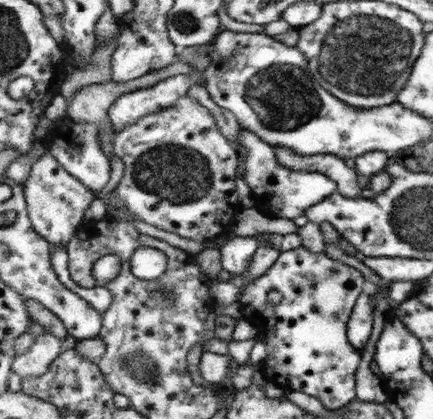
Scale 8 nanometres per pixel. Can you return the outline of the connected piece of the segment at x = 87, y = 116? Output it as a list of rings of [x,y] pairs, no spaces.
[[[175,61],[171,66],[164,68],[163,70],[154,70],[148,75],[142,76],[140,79],[130,80],[129,82],[115,82],[113,80],[106,84],[92,83],[85,85],[75,92],[75,95],[71,97],[70,105],[68,108],[67,116],[77,122],[85,122],[94,124],[95,130],[99,134],[99,131],[106,126],[106,124],[112,124],[112,120],[109,114],[110,106],[120,97],[122,94],[138,91],[143,88],[149,88],[159,84],[162,80],[165,80],[171,76],[188,75],[195,69],[191,67],[185,61]]]

